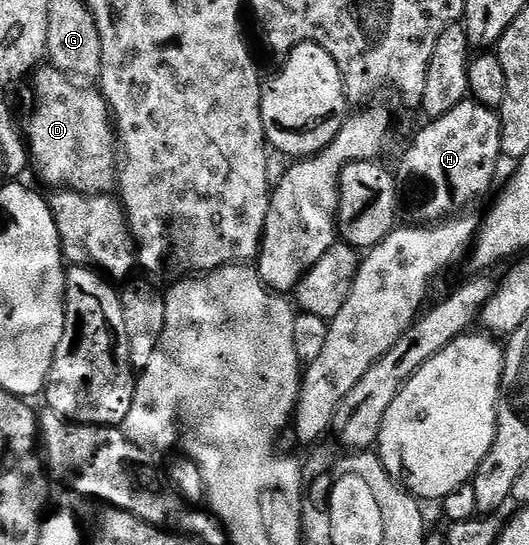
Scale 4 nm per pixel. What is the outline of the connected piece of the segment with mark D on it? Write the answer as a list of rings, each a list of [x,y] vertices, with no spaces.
[[[44,66],[35,73],[36,109],[32,112],[28,124],[26,120],[26,135],[28,151],[34,172],[41,176],[56,190],[73,190],[75,192],[91,192],[93,194],[108,194],[118,184],[118,137],[114,127],[112,113],[104,100],[103,92],[92,88],[79,88],[75,79],[69,78],[57,68]]]

